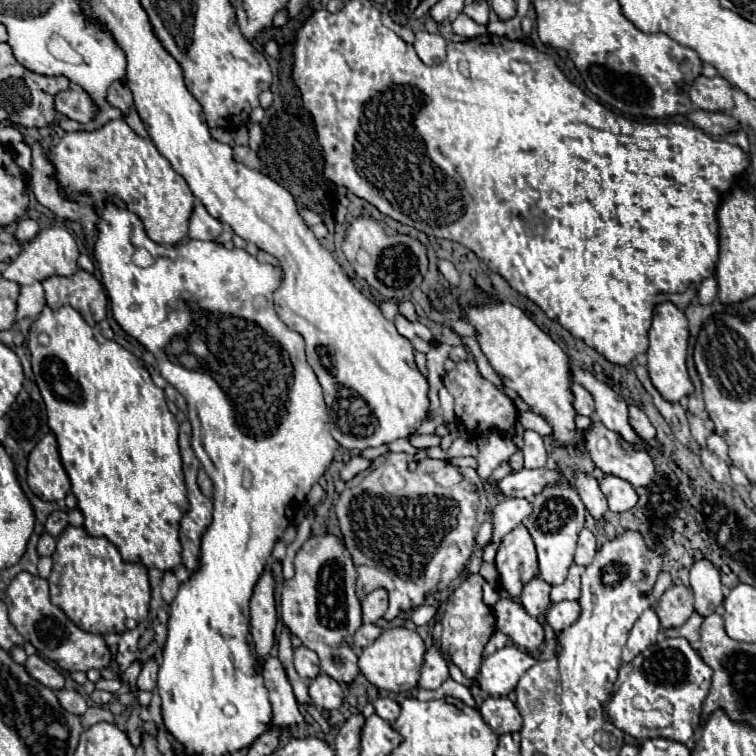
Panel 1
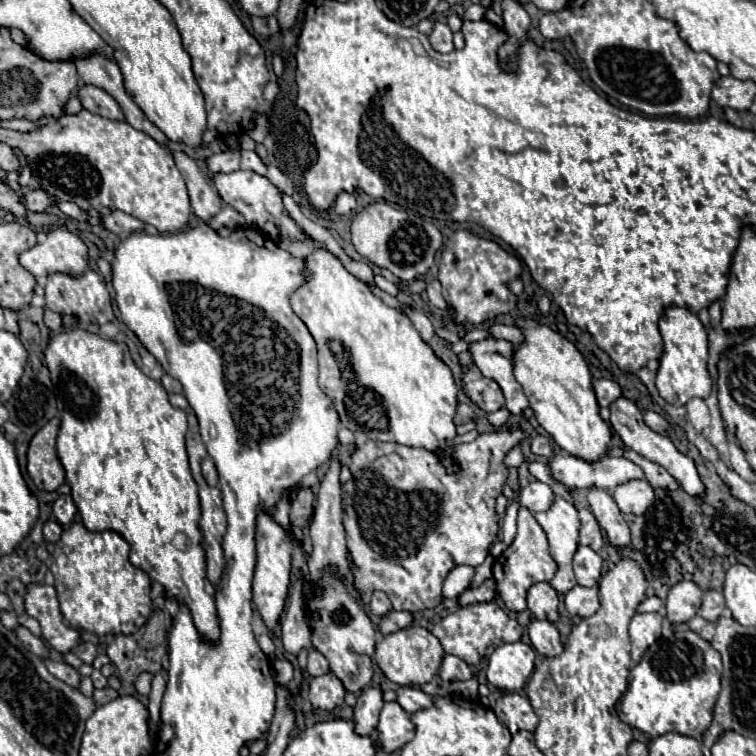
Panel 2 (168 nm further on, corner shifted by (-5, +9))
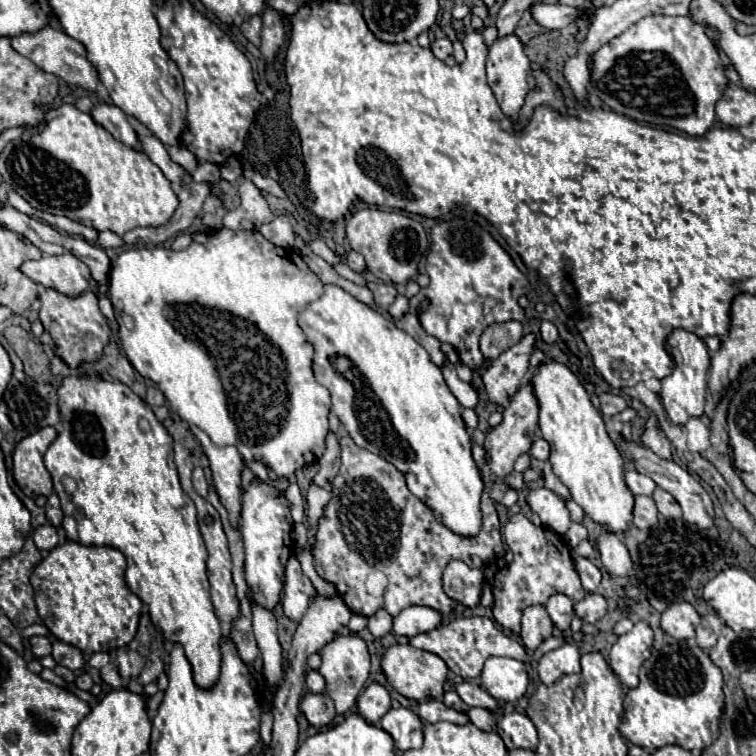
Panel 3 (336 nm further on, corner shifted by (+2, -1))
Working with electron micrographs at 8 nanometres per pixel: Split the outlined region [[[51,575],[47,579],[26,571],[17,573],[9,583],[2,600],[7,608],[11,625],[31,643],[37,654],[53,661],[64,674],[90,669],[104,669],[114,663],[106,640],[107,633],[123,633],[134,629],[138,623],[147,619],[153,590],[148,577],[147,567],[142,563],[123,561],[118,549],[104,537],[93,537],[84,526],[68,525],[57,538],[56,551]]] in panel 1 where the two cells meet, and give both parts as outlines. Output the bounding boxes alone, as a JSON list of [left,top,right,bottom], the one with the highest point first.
[[48,525,153,636],[2,571,114,674]]

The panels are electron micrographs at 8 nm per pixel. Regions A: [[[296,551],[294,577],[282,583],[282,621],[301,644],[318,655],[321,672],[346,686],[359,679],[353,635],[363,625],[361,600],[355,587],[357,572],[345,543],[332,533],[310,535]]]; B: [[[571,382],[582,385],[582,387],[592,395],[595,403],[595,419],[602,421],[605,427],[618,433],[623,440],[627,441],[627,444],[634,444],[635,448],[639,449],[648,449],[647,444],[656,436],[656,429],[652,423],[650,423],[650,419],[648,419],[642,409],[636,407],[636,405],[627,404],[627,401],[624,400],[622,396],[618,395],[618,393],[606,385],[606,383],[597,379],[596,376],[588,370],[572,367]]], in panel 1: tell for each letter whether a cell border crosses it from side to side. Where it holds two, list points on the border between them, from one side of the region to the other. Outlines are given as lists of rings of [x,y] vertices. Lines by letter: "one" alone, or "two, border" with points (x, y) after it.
A: one
B: two, border (629, 404), (627, 407), (628, 422), (631, 428), (647, 443)

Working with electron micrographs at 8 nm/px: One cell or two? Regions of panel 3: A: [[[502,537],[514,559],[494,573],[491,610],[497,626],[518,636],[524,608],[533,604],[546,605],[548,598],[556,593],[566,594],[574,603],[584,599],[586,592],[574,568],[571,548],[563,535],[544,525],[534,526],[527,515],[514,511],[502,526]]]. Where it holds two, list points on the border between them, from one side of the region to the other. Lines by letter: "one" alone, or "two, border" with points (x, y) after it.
A: one

